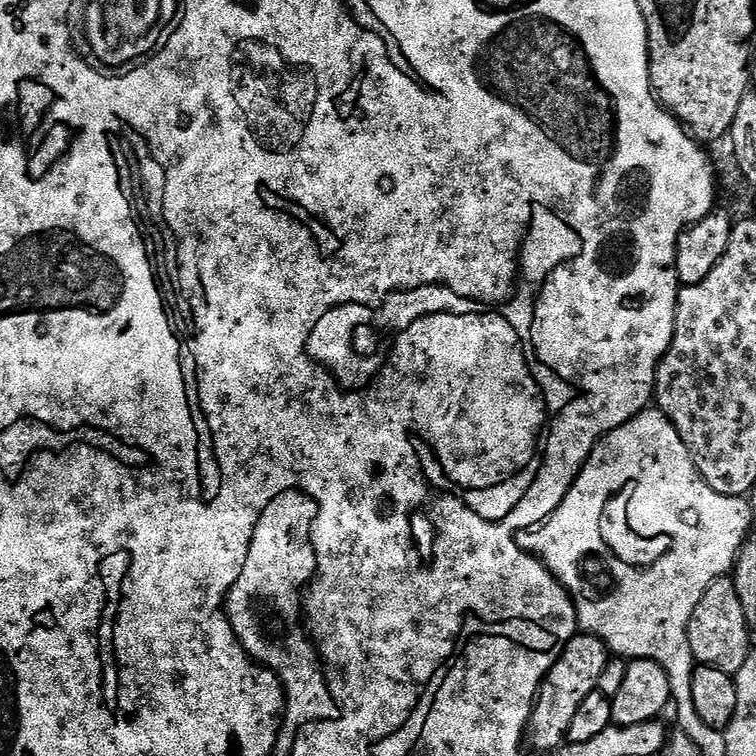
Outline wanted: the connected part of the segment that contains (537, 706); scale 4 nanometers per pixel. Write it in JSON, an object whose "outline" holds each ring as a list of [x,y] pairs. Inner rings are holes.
{"outline":[[[577,634],[566,642],[566,650],[554,662],[554,666],[540,683],[540,690],[535,704],[532,706],[532,716],[528,720],[526,740],[538,751],[550,754],[556,748],[563,748],[570,730],[570,722],[578,711],[578,706],[592,692],[600,687],[602,670],[606,670],[610,653],[604,642],[597,636]]]}

